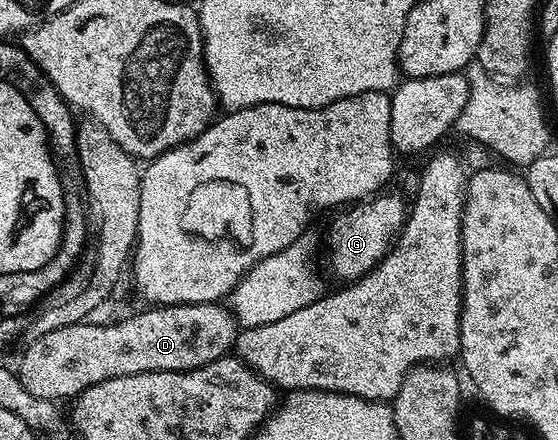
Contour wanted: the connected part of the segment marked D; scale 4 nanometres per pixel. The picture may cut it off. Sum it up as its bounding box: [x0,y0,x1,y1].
[16,301,240,403]

